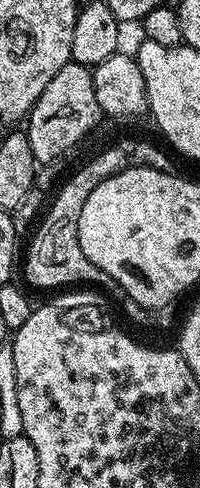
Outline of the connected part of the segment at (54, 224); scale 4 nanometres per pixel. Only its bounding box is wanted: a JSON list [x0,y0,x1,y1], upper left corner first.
[26,140,143,320]

